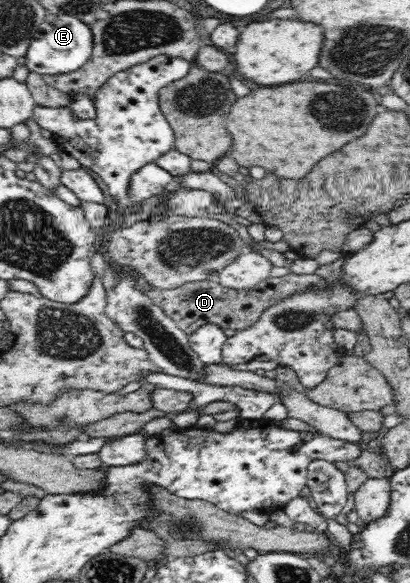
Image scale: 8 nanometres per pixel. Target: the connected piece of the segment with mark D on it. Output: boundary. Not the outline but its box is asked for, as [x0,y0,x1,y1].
[149,272,333,336]

